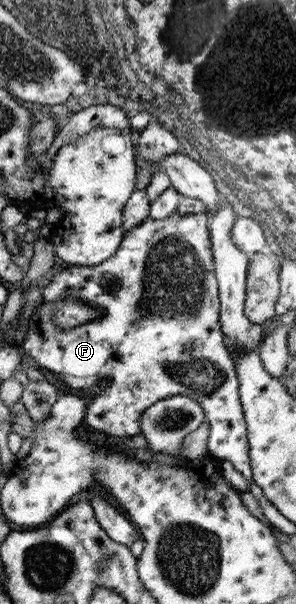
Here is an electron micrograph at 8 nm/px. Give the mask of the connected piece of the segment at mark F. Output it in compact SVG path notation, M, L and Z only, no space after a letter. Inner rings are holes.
M177 211L166 218L158 220L147 216L141 223L134 225L130 229L115 255L111 256L109 260L105 260L102 264L93 267L70 264L59 265L58 270L53 272L45 282L39 311L32 315L21 345L23 346L23 351L26 351L37 363L40 363L41 367L45 367L62 384L65 383L71 389L92 395L92 402L89 403L86 410L86 423L95 429L96 433L101 433L101 436L105 435L106 438L122 439L125 436L139 435L142 429L141 419L143 412L156 401L166 400L174 395L191 397L201 405L205 413L205 419L210 425L208 453L220 461L228 459L234 465L234 468L245 477L245 480L252 483L253 467L250 465L249 427L246 425L245 410L242 408L241 385L239 384L236 365L225 344L225 332L221 324L221 299L218 297L218 278L215 273L214 242L211 241L211 218L205 212L181 215ZM70 296L76 297L78 301L88 303L91 308L99 310L102 315L74 328L60 328L52 322L52 313L55 312L57 304L64 297Z

